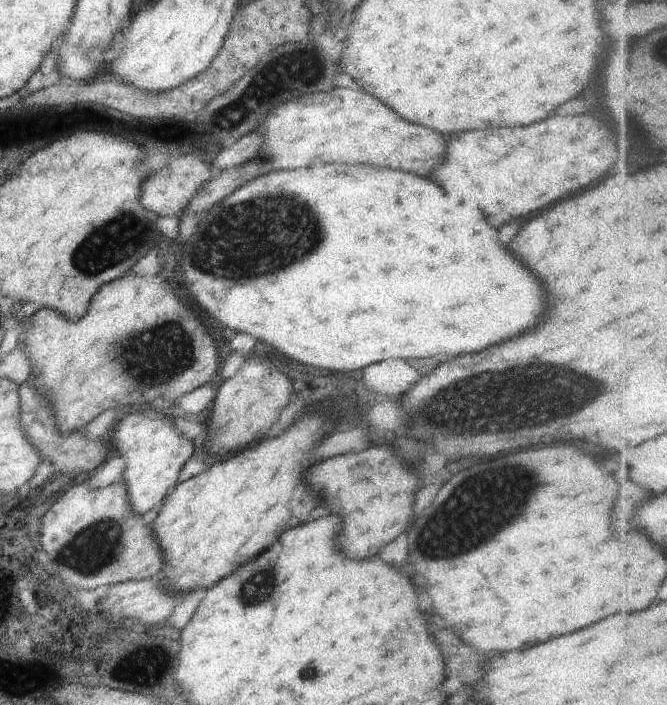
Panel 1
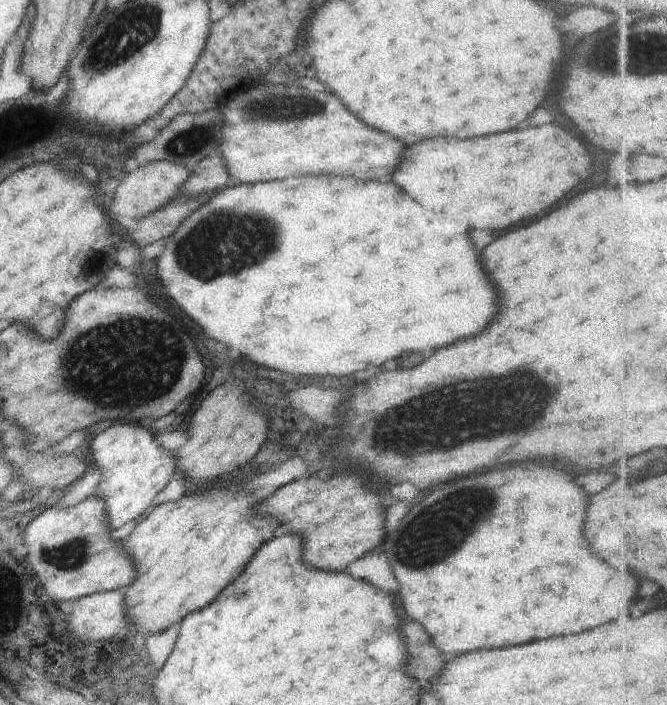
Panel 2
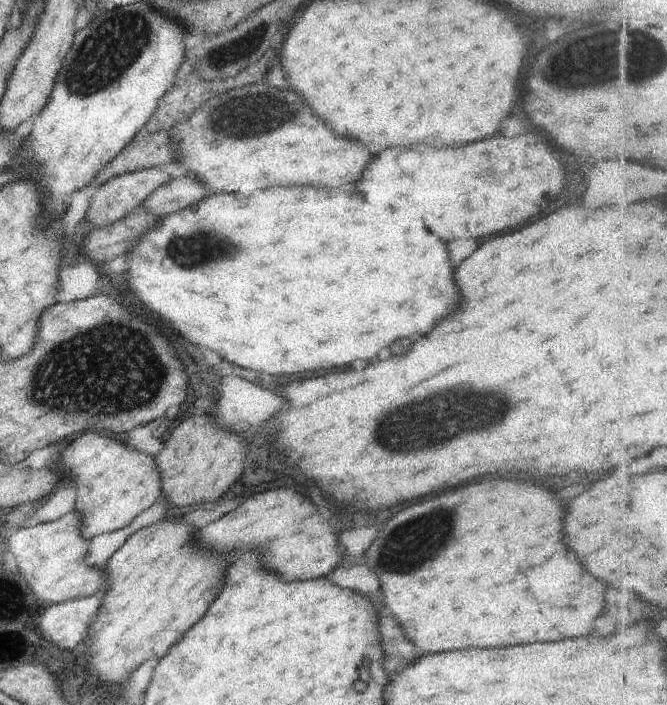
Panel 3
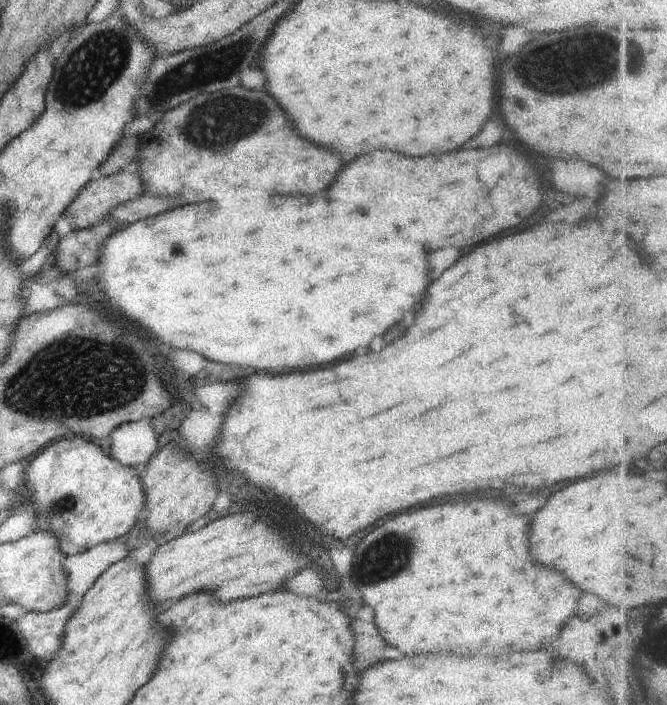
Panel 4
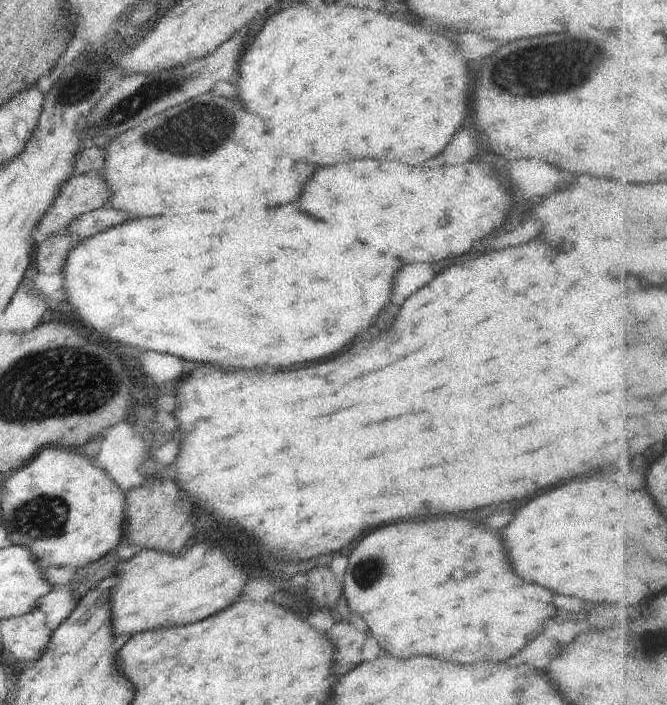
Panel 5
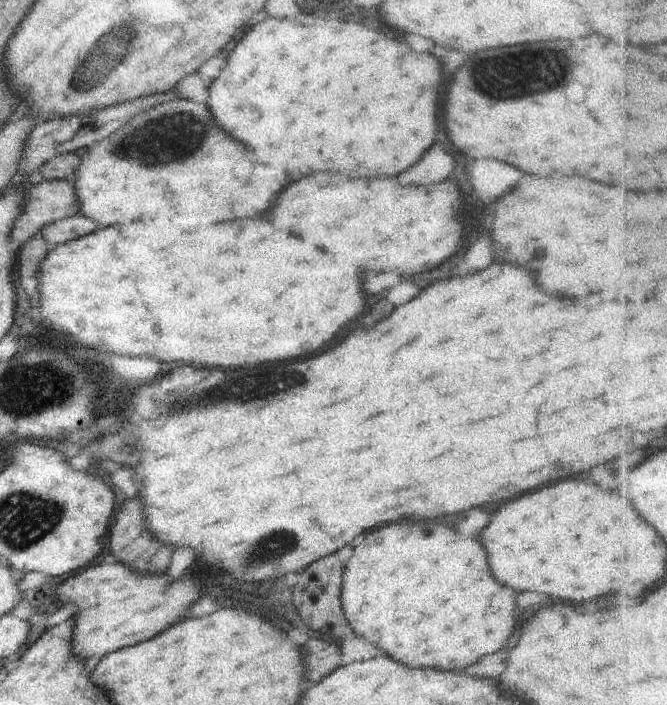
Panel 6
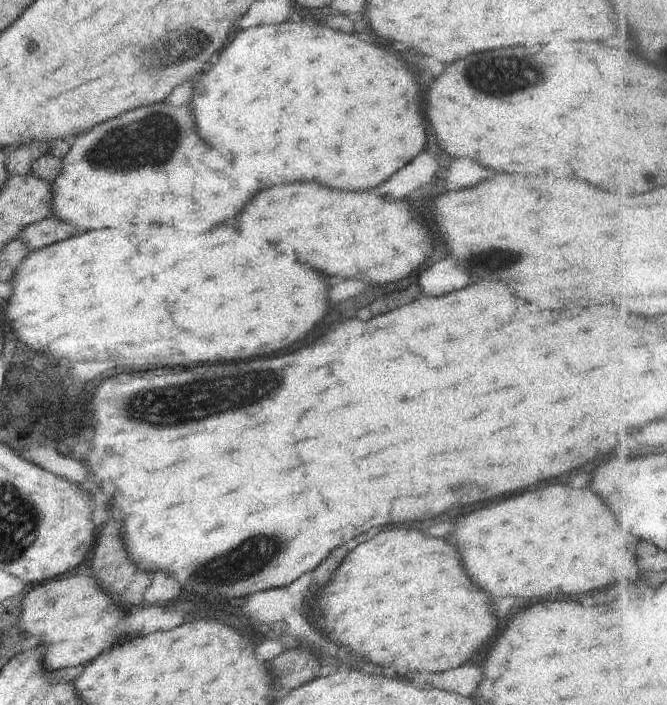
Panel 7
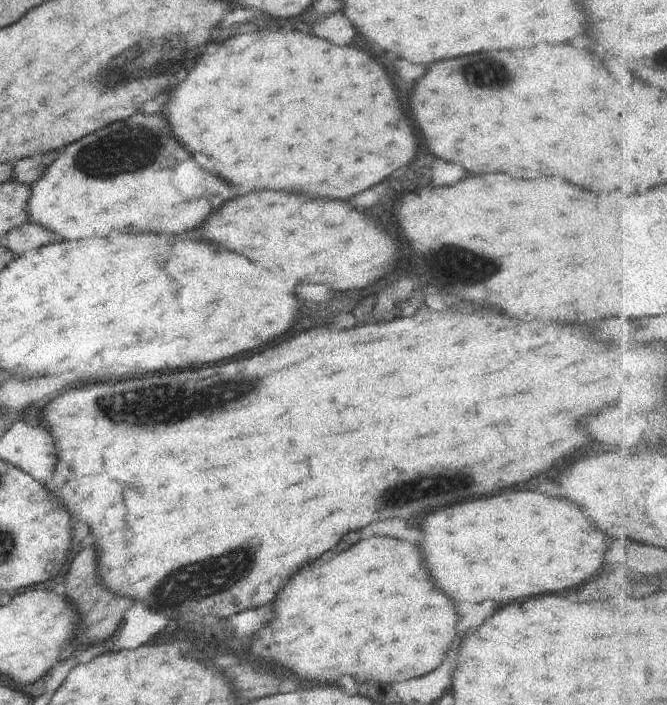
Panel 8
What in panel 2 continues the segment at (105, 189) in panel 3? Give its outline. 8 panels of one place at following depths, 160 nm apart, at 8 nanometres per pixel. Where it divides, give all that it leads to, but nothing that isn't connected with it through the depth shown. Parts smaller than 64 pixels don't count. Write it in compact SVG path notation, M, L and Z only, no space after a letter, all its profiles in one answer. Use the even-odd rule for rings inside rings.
M166 160L148 162L132 173L126 173L124 180L114 190L114 198L108 210L114 219L120 219L125 223L146 217L164 208L167 202L178 195L182 184L188 180L188 176L190 176L190 170L186 166Z

